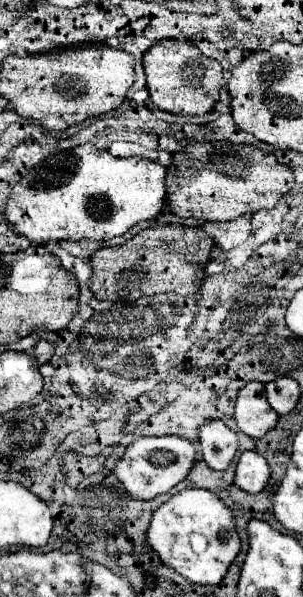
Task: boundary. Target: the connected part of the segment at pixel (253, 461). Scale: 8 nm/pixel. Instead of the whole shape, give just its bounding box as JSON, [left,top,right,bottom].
[235,451,271,493]

